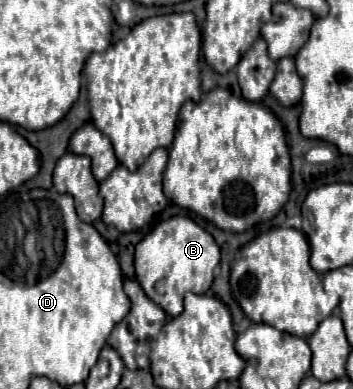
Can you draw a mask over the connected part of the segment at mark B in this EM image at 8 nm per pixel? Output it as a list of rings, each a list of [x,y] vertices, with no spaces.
[[[173,216],[153,228],[135,248],[135,274],[137,282],[145,290],[145,294],[159,304],[171,318],[179,316],[183,312],[183,296],[187,292],[193,294],[205,294],[213,284],[213,270],[219,264],[219,246],[215,244],[213,236],[205,232],[201,226],[197,226],[191,218],[185,216]]]

